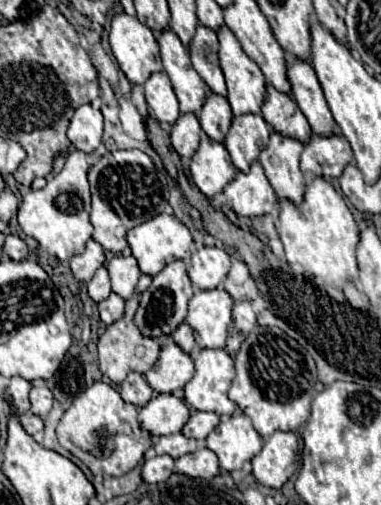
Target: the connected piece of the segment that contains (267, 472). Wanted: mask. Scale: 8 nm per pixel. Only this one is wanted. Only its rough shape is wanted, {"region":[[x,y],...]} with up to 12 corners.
{"region":[[275,431],[251,459],[259,483],[281,489],[295,473],[297,437]]}

